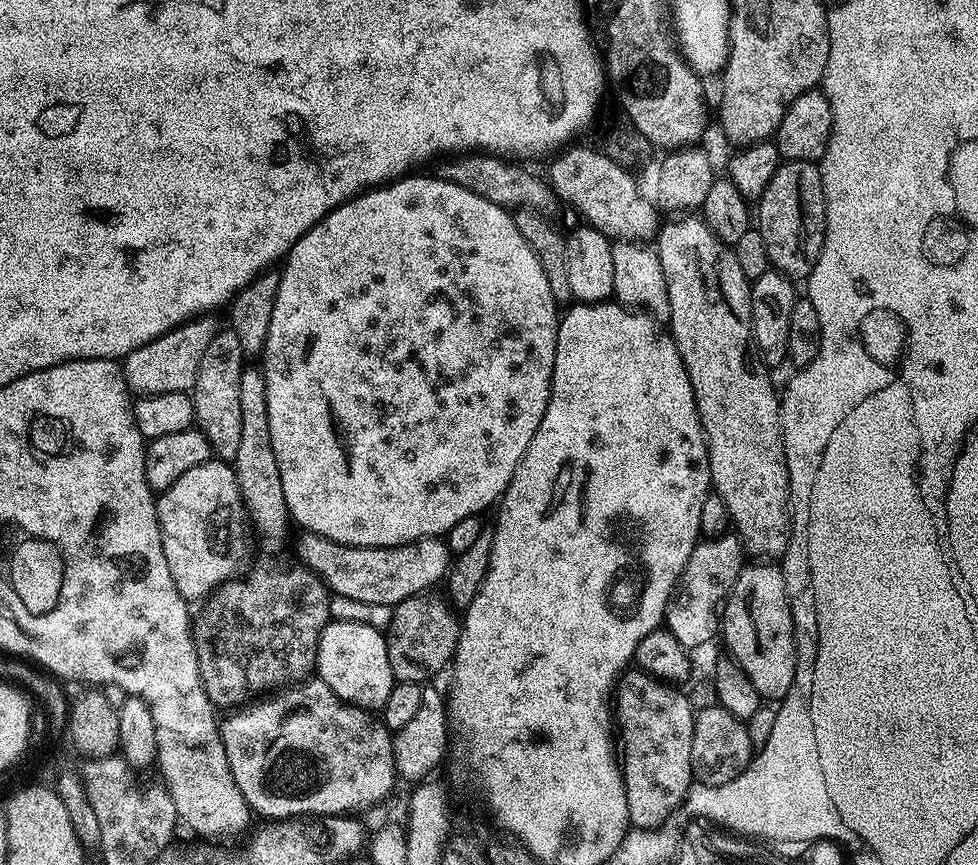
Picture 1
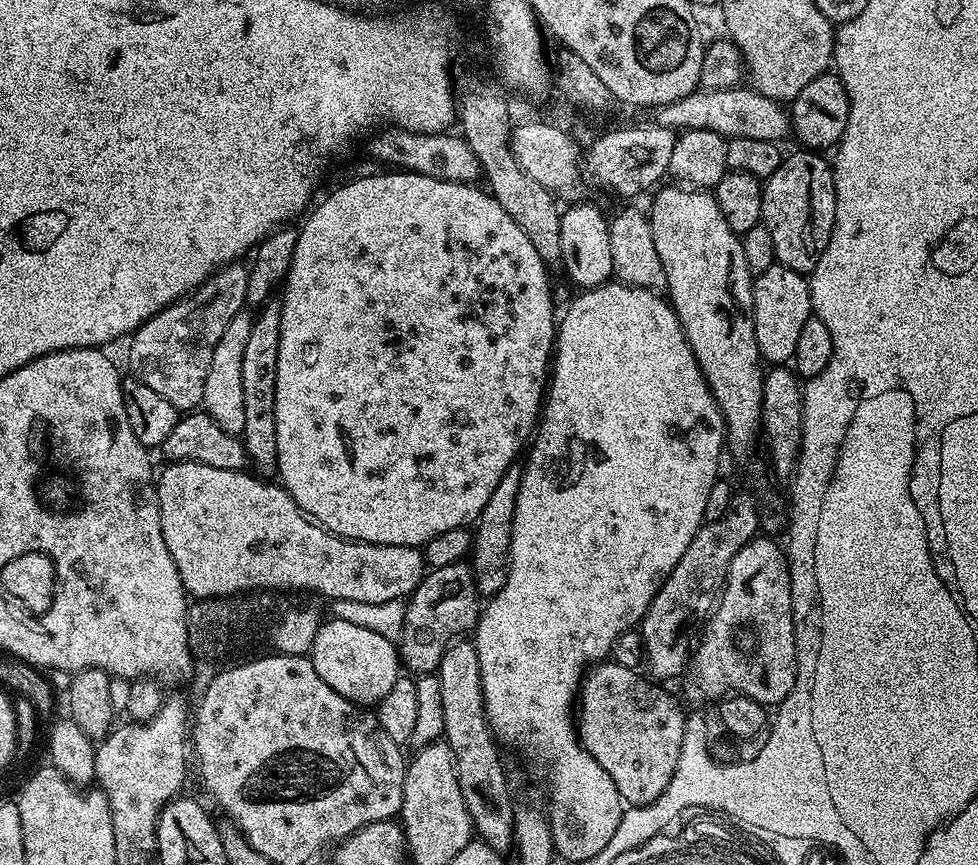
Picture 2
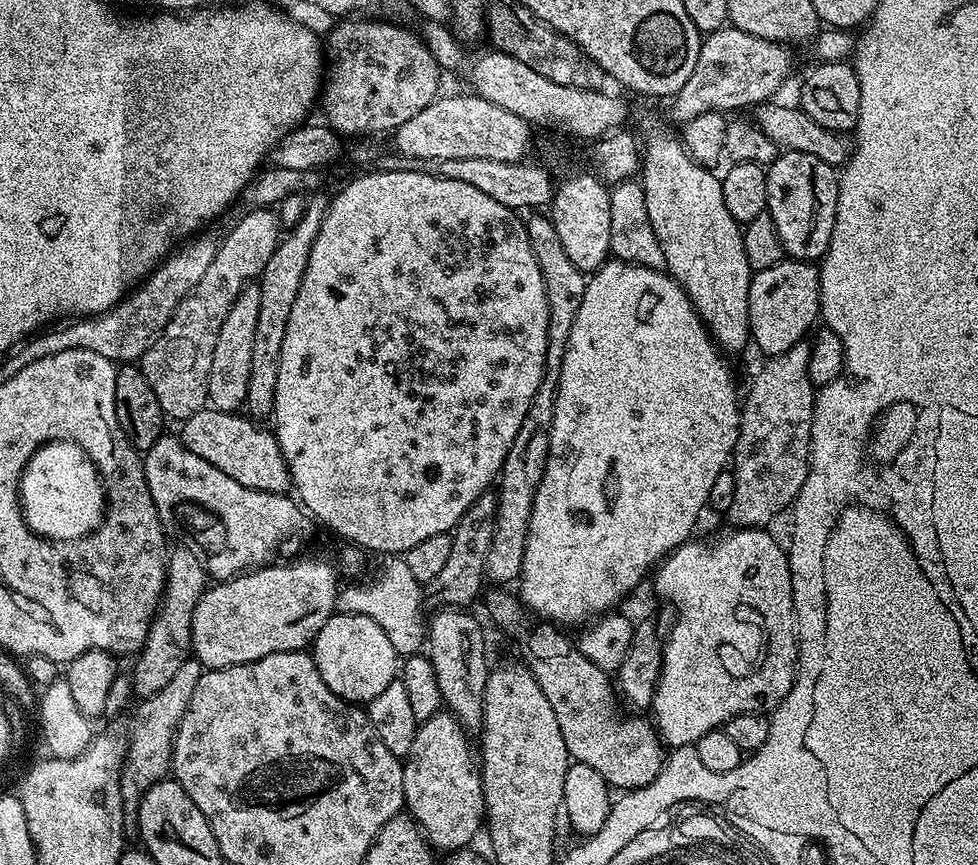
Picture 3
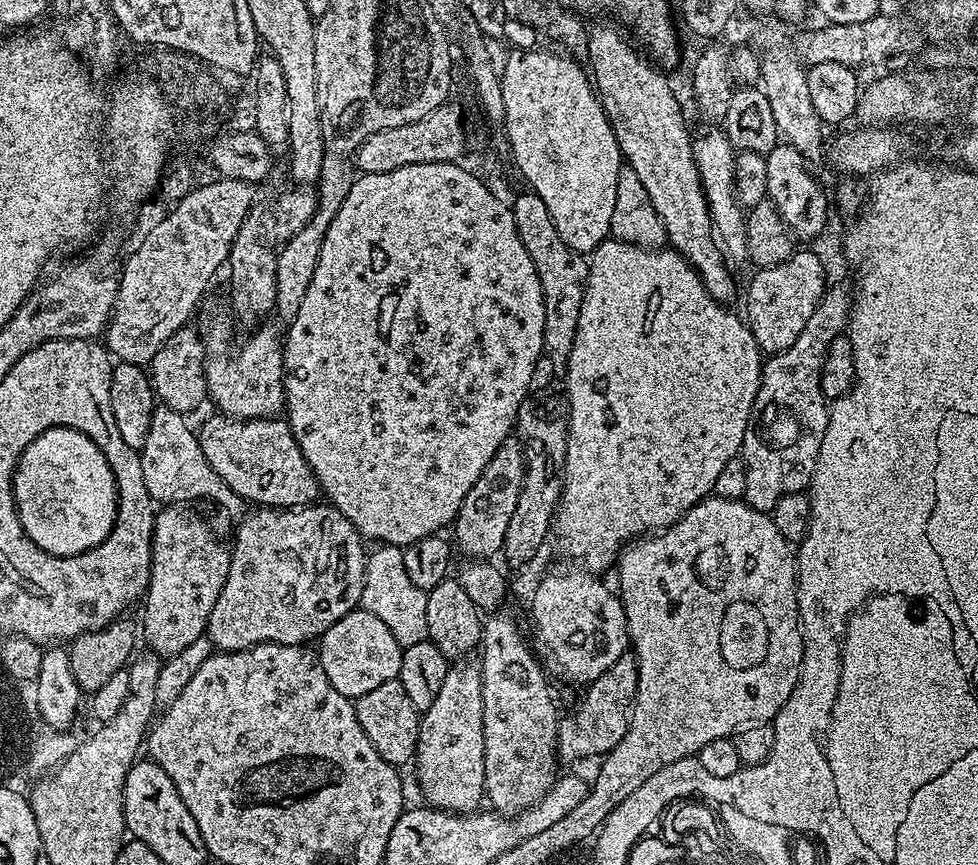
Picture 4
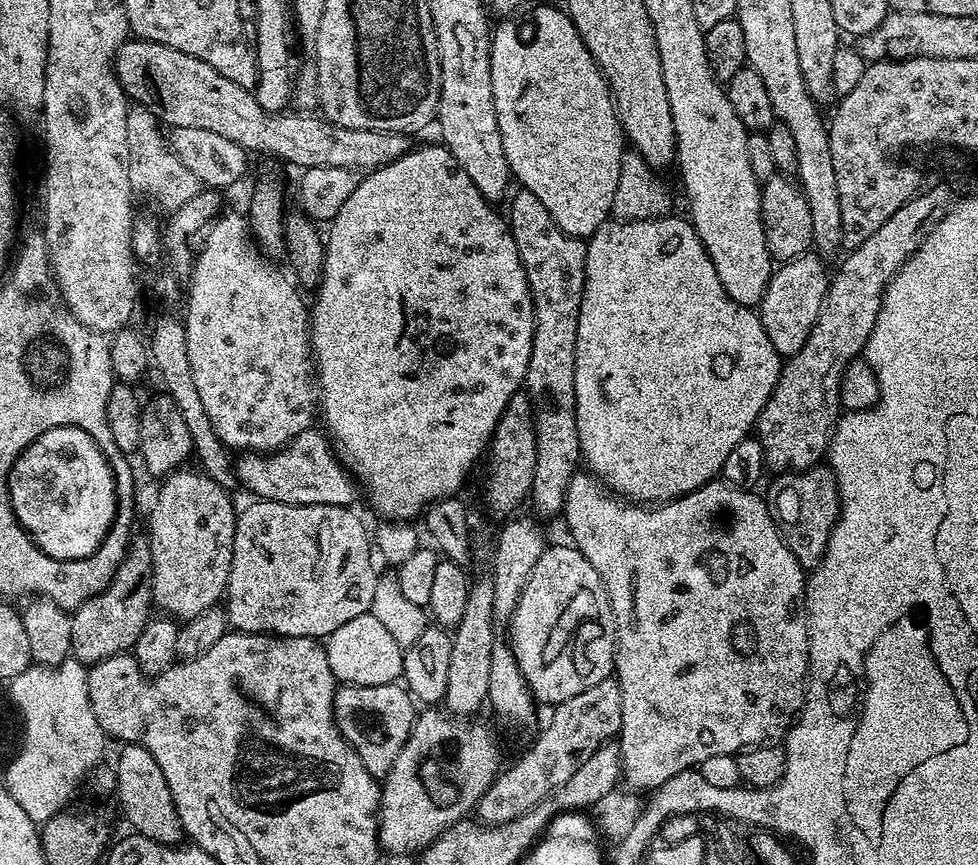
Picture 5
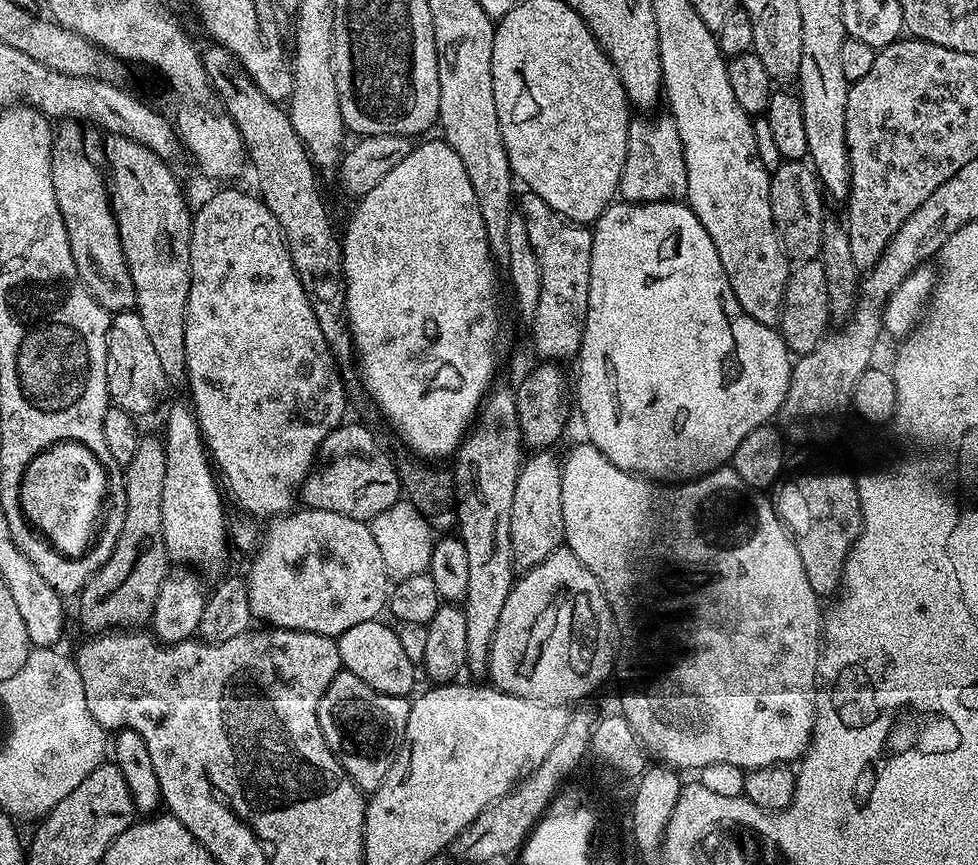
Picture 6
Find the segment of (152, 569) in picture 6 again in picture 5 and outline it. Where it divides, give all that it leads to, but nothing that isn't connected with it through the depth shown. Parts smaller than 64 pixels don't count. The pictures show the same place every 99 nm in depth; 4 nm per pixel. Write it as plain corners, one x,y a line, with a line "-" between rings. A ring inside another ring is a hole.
136,534
129,542
128,553
114,572
114,578
101,592
94,594
94,598
82,602
82,606
71,613
72,656
81,664
91,666
111,656
131,653
138,642
138,634
142,634
153,612
150,542
147,535

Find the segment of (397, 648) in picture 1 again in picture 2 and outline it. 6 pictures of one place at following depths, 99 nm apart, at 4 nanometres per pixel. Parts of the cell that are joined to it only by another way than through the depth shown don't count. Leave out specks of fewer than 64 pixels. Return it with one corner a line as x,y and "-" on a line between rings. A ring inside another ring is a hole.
459,560
450,566
431,569
412,591
404,609
406,622
398,641
401,665
412,674
435,673
451,644
471,633
480,621
482,597
476,591
471,563

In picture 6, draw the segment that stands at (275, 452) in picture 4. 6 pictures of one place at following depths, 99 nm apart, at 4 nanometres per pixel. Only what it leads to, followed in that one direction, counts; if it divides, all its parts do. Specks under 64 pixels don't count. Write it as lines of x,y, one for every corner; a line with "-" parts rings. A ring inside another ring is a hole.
341,422
333,432
326,434
312,471
298,489
298,500
305,508
330,510
346,518
370,522
401,499
400,474
370,429
348,423

